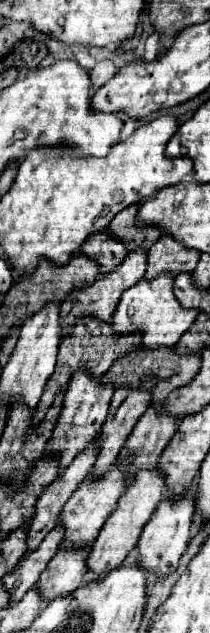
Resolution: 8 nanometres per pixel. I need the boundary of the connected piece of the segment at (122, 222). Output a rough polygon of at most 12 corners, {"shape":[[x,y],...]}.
{"shape":[[137,206],[119,212],[109,232],[127,244],[151,246],[157,226],[137,226]]}

